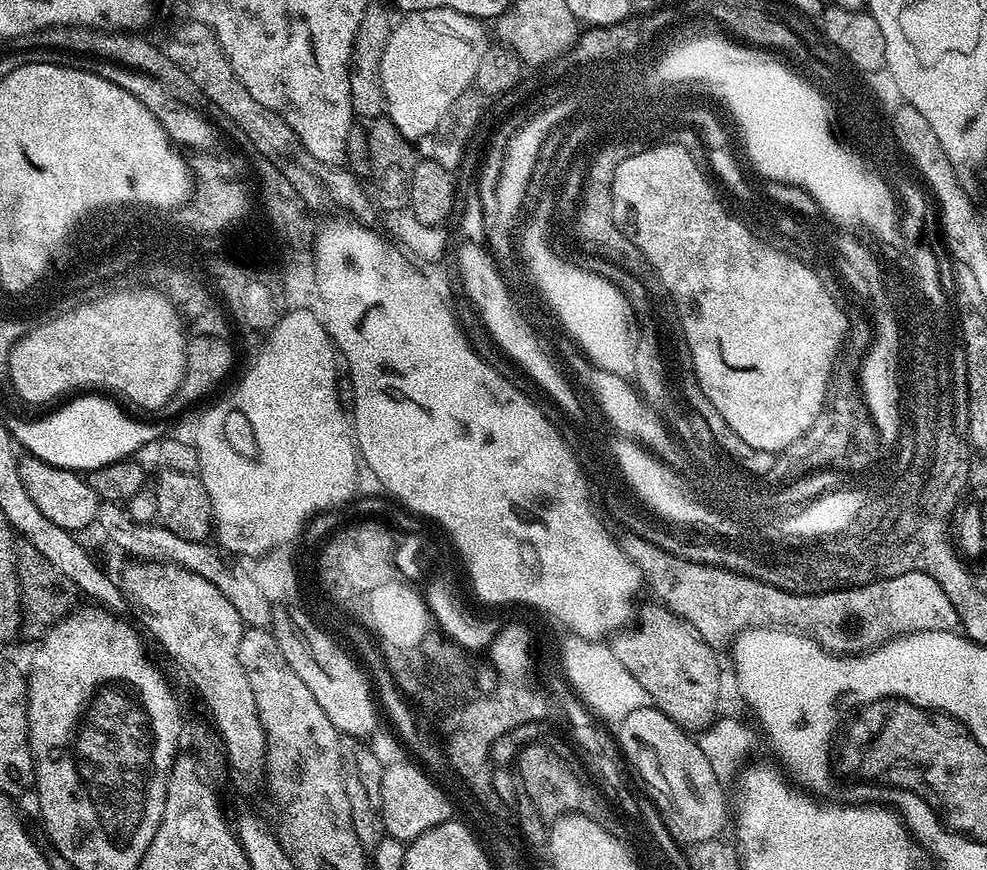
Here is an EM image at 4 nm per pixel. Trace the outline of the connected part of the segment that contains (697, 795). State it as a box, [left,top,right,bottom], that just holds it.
[618,706,730,846]

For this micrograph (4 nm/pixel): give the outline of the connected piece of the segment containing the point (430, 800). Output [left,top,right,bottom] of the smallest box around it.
[382,760,453,842]

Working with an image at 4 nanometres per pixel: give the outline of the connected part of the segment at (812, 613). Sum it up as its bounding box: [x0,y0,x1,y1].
[619,531,960,654]

